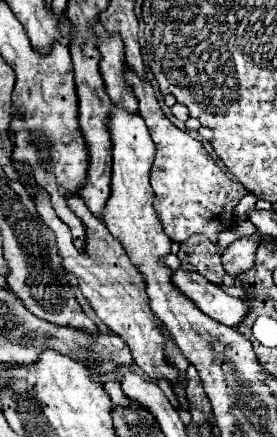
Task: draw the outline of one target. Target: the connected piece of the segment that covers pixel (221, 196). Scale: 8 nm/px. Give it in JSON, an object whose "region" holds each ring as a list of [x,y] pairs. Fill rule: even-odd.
{"region":[[[126,68],[126,82],[134,88],[138,98],[140,116],[144,118],[150,136],[156,144],[156,158],[150,172],[150,184],[154,190],[154,210],[158,214],[164,232],[172,242],[182,244],[192,234],[204,234],[214,246],[218,246],[218,234],[232,228],[234,208],[248,194],[240,182],[234,182],[204,150],[202,142],[190,134],[178,130],[162,112],[150,82],[138,78],[130,68]]]}

